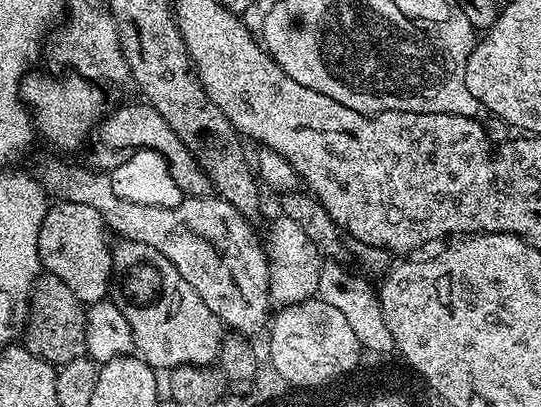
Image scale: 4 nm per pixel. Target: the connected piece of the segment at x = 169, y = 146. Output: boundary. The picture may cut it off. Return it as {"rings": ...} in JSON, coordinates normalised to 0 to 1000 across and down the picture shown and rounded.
{"rings":[[[270,251],[255,253],[220,265],[207,285],[203,278],[181,307],[179,324],[189,329],[201,354],[216,354],[216,359],[253,354],[259,364],[294,373],[311,403],[316,437],[323,442],[323,452],[331,457],[344,484],[384,479],[392,469],[390,447],[377,430],[362,393],[353,386],[348,364],[340,359],[327,329],[320,329],[320,319],[312,319],[305,290],[298,290],[298,280],[290,280],[290,270],[281,256]]]}

